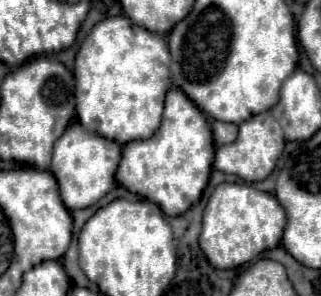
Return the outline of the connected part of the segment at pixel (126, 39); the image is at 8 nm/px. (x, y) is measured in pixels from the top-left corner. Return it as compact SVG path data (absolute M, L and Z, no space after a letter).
M127 16L105 18L93 26L93 30L81 44L79 54L75 58L77 120L89 132L97 132L107 140L117 140L117 144L127 144L129 140L147 140L157 130L157 124L161 124L163 100L172 86L171 78L173 78L173 62L163 36L157 36L141 26L131 24Z

